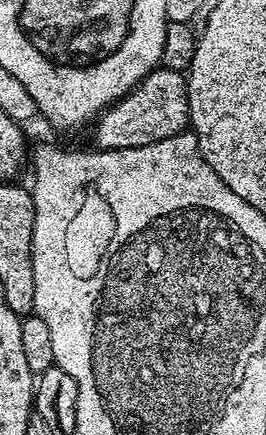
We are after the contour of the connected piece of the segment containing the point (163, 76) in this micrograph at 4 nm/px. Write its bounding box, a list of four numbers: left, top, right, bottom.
[96,66,189,151]

